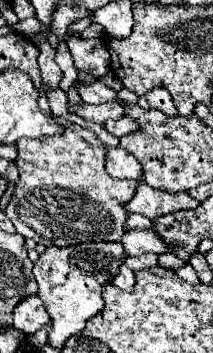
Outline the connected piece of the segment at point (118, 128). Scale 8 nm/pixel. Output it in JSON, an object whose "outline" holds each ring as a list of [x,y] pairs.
{"outline":[[[123,116],[123,118],[119,118],[119,120],[109,120],[109,122],[105,124],[105,130],[111,132],[113,136],[121,138],[121,136],[125,136],[125,134],[131,134],[131,132],[139,130],[139,124],[137,124],[135,120],[131,120],[131,118]]]}

